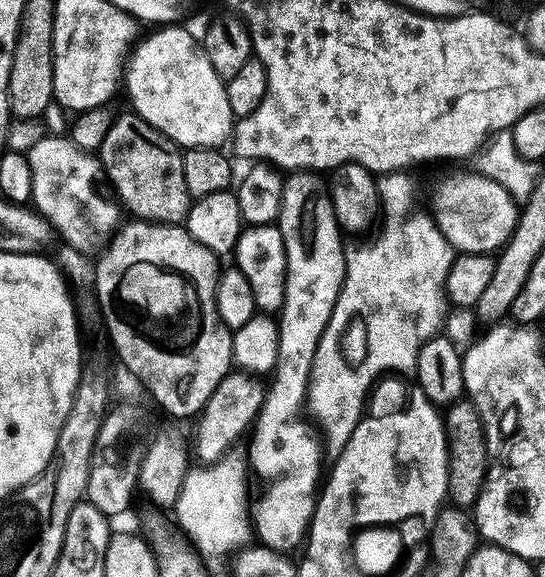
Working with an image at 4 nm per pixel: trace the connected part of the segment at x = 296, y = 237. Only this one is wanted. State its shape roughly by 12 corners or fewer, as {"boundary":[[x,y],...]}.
{"boundary":[[283,182],[276,368],[248,461],[259,544],[292,551],[316,509],[314,355],[344,282],[325,182]]}

